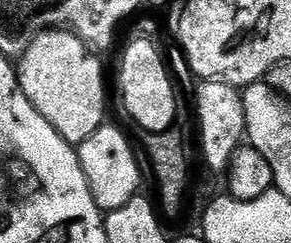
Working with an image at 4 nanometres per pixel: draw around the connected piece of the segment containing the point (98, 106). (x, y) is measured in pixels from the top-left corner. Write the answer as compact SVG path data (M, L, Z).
M55 29L37 35L16 63L18 88L24 97L72 145L92 137L105 120L102 118L106 115L106 79L97 58L101 59L79 35L69 29Z

